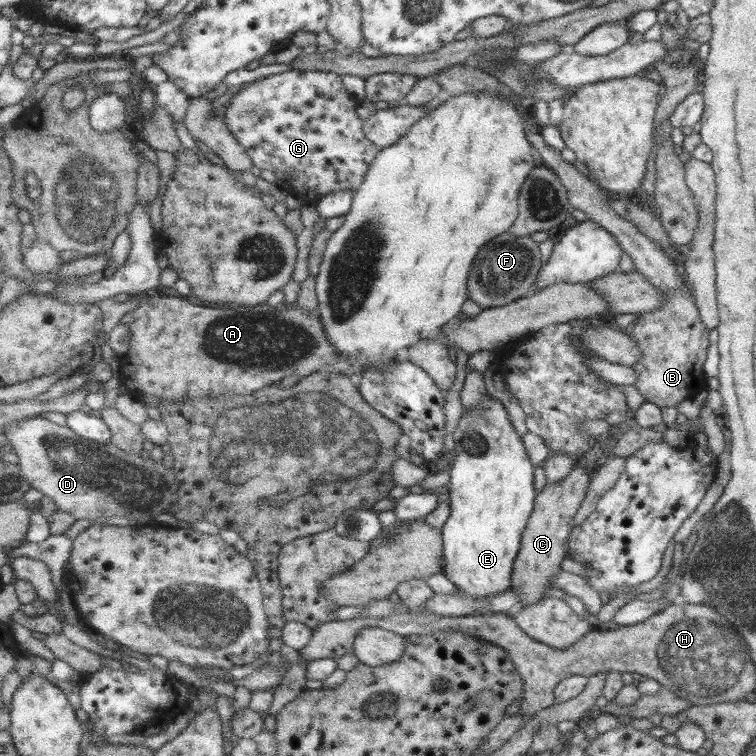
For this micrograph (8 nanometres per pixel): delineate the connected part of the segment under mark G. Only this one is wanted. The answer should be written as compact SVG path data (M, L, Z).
M292 68L247 83L229 100L224 121L260 170L273 172L281 185L291 184L295 194L315 194L297 196L299 200L319 202L325 194L338 190L356 192L364 184L368 170L381 152L381 148L368 139L357 108L359 102L353 98L353 94L347 92L340 74Z

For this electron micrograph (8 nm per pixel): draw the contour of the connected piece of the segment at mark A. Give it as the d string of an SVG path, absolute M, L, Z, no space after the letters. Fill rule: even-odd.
M158 295L148 300L143 300L137 308L127 313L120 323L127 325L132 336L130 337L130 347L126 353L125 358L121 360L121 380L123 385L127 387L127 390L134 396L144 401L149 406L154 406L159 409L165 401L177 402L184 401L187 397L196 399L197 397L223 397L224 394L251 394L256 390L261 390L266 386L273 385L283 378L288 376L297 375L299 378L303 378L317 372L330 362L336 361L343 356L343 353L339 349L335 349L332 343L329 343L327 334L325 333L325 327L323 327L323 321L319 317L319 312L313 313L313 311L303 311L303 309L294 305L284 305L276 311L270 311L266 314L261 312L261 316L257 312L239 312L234 310L233 307L223 310L223 308L207 308L202 305L202 302L193 300L191 297L173 297Z

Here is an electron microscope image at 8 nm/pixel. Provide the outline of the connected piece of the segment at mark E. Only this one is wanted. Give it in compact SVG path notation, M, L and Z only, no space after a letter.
M486 392L477 404L462 406L460 419L452 435L455 456L450 469L450 488L446 495L452 511L442 528L447 567L445 576L458 588L458 593L472 598L489 598L511 587L513 560L536 497L532 475L535 467L530 463L521 437L511 426L503 405Z

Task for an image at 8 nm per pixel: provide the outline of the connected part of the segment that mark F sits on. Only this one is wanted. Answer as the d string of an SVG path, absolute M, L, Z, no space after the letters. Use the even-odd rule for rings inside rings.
M507 231L499 234L486 242L474 257L468 278L465 279L469 300L475 302L480 309L485 309L508 305L508 302L526 297L535 291L533 282L540 264L541 255L537 243L529 235L518 237Z

